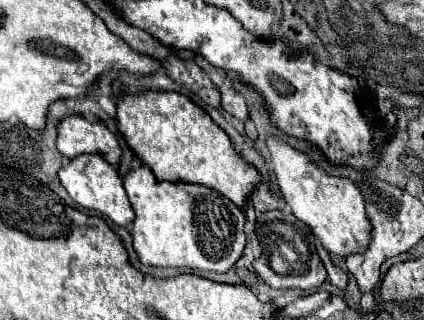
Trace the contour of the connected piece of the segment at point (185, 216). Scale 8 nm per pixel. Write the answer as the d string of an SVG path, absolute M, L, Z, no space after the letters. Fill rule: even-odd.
M148 166L128 172L124 188L136 212L132 238L142 264L176 266L194 272L228 272L242 256L246 246L246 218L220 192L188 182L160 182Z

